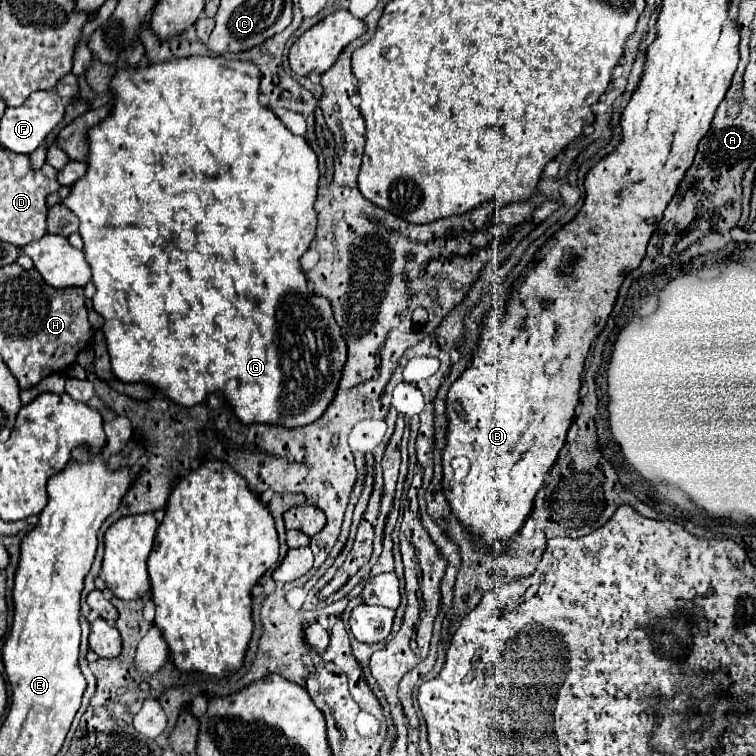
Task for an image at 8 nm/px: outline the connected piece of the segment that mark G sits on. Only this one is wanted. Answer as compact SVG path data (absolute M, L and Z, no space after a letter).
M191 56L191 58L179 58L179 60L171 60L171 62L163 62L163 64L149 64L143 68L125 68L119 70L113 76L113 96L115 96L115 104L113 104L113 112L107 120L103 120L103 124L97 124L91 132L89 132L89 170L87 176L83 176L83 180L77 180L71 188L71 194L63 200L63 204L79 218L81 226L79 226L79 234L85 242L85 258L87 264L91 268L91 282L93 282L97 292L92 298L93 308L97 314L103 316L103 334L105 334L105 342L107 342L107 350L109 350L109 358L111 358L111 372L115 378L119 378L121 382L143 382L159 392L163 392L165 398L169 398L175 404L181 404L185 408L191 408L195 404L201 404L207 400L209 394L221 394L223 400L231 406L231 410L235 412L237 420L241 424L273 424L273 426L283 426L283 428L299 428L299 426L307 426L313 424L315 420L319 420L325 410L329 408L329 404L333 402L337 388L339 388L339 380L343 376L343 368L347 362L347 342L343 340L341 328L333 318L331 312L331 302L315 292L309 292L307 288L307 278L305 272L301 268L299 258L309 250L311 242L315 240L317 234L317 214L313 210L315 198L317 198L317 184L319 184L319 164L317 164L317 154L313 152L313 148L309 146L309 142L303 136L295 136L293 132L289 132L285 128L285 124L271 114L269 108L261 106L257 96L259 96L259 70L253 62L239 62L239 60L225 60L225 58L209 58L209 56Z

